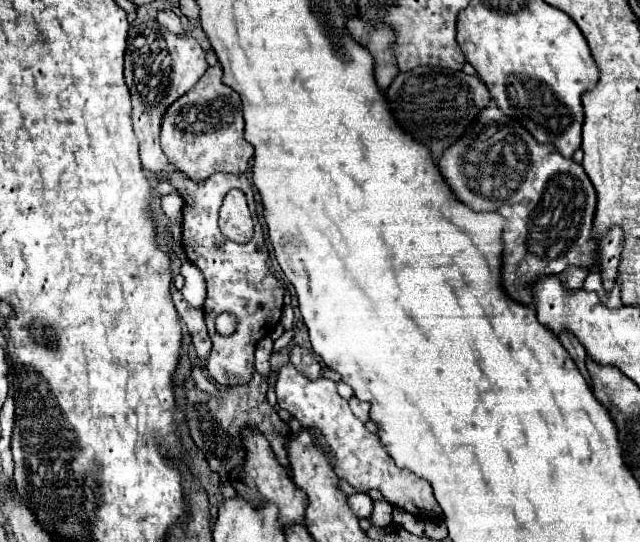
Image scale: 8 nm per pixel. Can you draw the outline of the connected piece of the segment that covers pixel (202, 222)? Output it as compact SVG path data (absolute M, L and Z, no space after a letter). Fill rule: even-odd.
M171 171L167 175L169 183L179 191L185 205L181 209L181 247L187 255L187 259L199 267L199 271L205 277L207 283L207 297L203 303L207 333L213 341L213 347L207 355L207 369L215 383L233 387L233 385L245 385L251 381L255 373L255 347L257 343L267 337L273 327L279 323L283 313L283 285L273 277L273 273L267 267L269 251L265 247L263 233L257 233L247 245L239 245L223 237L217 217L219 207L225 199L225 195L231 189L241 189L247 195L249 207L255 215L255 201L253 201L253 189L245 175L225 175L215 173L203 183L197 183L189 179L181 171ZM221 313L233 313L239 319L237 331L229 337L223 337L215 331L215 317Z

